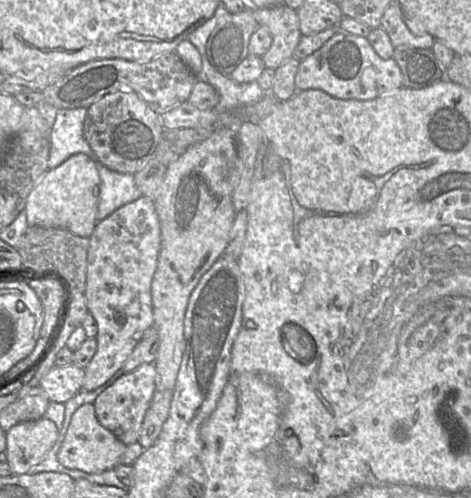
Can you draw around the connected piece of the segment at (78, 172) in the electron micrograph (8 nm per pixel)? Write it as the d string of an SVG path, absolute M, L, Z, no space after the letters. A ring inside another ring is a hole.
M85 154L70 156L54 169L48 169L27 197L24 213L29 227L63 228L89 238L98 222L100 175L97 164Z

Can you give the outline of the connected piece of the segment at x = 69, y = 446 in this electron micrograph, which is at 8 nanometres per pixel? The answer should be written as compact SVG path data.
M87 403L73 413L64 440L58 450L57 459L66 468L95 474L115 468L120 463L125 450L126 445L100 424L93 404Z

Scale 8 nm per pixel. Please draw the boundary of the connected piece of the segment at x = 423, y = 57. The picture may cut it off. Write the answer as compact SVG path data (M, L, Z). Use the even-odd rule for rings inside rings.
M411 46L395 47L392 58L402 72L402 87L421 89L442 78L445 79L445 71L431 49Z

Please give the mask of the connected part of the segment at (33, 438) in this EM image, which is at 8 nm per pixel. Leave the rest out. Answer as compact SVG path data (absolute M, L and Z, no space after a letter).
M44 417L38 420L18 423L7 430L5 461L10 464L14 475L28 474L29 470L39 464L51 450L58 436L59 429L56 424Z

